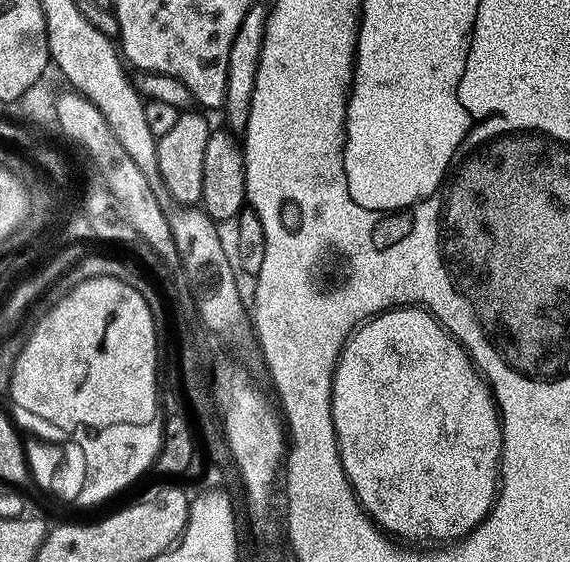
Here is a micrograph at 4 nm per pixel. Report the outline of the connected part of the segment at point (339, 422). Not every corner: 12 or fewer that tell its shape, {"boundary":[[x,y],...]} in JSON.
{"boundary":[[385,310],[333,373],[369,517],[453,544],[493,509],[489,383],[428,310]]}

